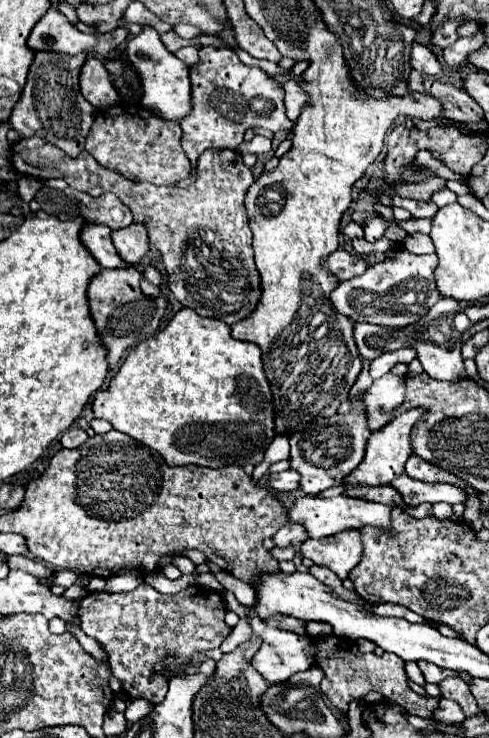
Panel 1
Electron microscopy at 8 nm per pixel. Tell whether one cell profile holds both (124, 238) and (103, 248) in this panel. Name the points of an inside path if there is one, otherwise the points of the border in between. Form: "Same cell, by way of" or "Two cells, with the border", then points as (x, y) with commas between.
Two cells, with the border (112, 231), (111, 237), (113, 245), (117, 248), (118, 256), (121, 256), (122, 260), (126, 261), (126, 264), (131, 264), (132, 266)

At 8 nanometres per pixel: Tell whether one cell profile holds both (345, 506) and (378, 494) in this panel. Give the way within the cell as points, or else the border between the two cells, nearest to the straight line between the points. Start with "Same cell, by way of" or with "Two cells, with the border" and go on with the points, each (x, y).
Two cells, with the border (344, 494), (349, 497), (364, 499), (365, 501), (372, 501), (375, 503), (389, 505), (389, 507), (392, 508)

